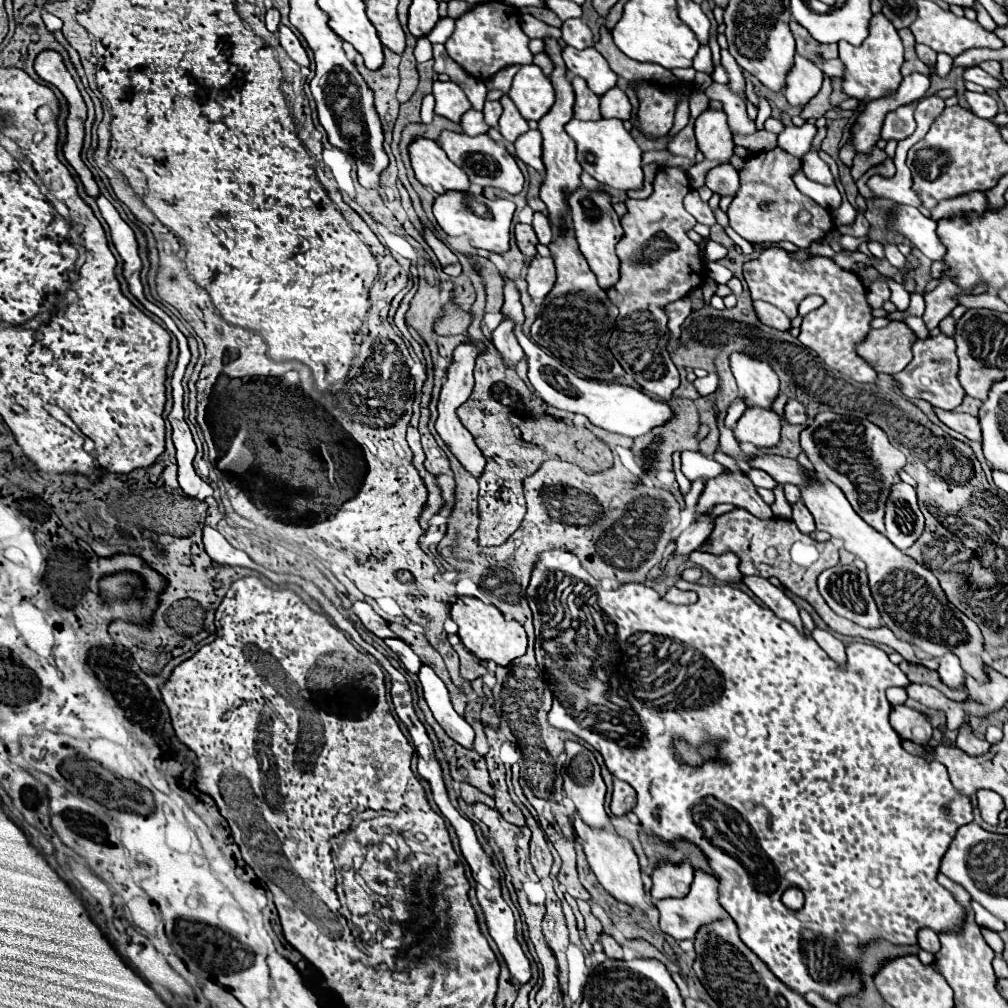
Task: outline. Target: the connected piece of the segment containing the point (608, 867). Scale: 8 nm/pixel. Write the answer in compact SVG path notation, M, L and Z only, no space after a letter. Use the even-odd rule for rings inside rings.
M578 815L574 821L574 829L576 835L582 839L582 847L588 859L590 869L594 871L594 875L598 877L598 883L620 903L626 903L630 907L638 907L642 913L648 913L648 909L652 909L652 905L646 901L646 891L644 891L644 883L642 883L642 873L640 873L640 863L638 857L632 849L632 845L622 839L616 833L610 831L596 831L592 827L588 827Z

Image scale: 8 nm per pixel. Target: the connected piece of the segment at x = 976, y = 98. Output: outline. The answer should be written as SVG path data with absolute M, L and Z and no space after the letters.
M966 91L964 93L968 105L970 105L970 111L978 117L988 117L992 119L996 113L998 113L998 105L996 101L988 95L988 93L974 93L974 91Z

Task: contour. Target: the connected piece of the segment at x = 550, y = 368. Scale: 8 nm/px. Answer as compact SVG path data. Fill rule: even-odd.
M510 281L508 287L508 297L506 303L502 307L502 315L504 319L510 319L514 323L514 335L520 343L520 347L524 349L526 357L528 357L528 379L534 387L534 391L552 407L556 409L564 409L564 411L572 411L572 413L582 413L586 415L596 427L602 427L606 431L612 433L620 433L626 437L638 437L648 433L652 427L662 425L664 421L668 421L672 417L672 409L668 407L668 403L664 401L656 401L650 399L646 393L634 389L634 387L626 387L617 381L600 381L595 379L586 379L578 375L574 375L564 363L560 363L560 359L544 353L536 343L532 343L524 333L522 333L522 323L524 323L524 313L522 313L522 303L520 303L520 295L514 287L514 283Z

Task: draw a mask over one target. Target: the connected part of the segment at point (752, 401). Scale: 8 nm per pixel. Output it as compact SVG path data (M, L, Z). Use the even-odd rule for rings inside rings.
M730 355L730 367L738 381L738 387L744 393L748 407L772 409L774 399L778 397L778 375L768 367L768 363L752 359L748 355Z

